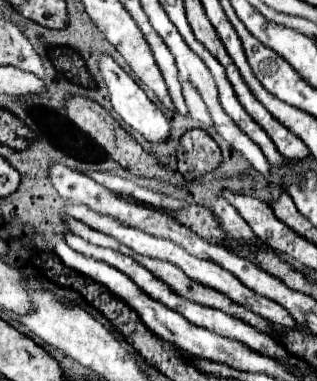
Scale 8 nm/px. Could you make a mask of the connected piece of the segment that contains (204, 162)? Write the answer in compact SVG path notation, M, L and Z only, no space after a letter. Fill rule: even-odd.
M200 128L186 130L178 144L178 170L186 180L200 178L206 172L212 172L222 160L218 144Z

